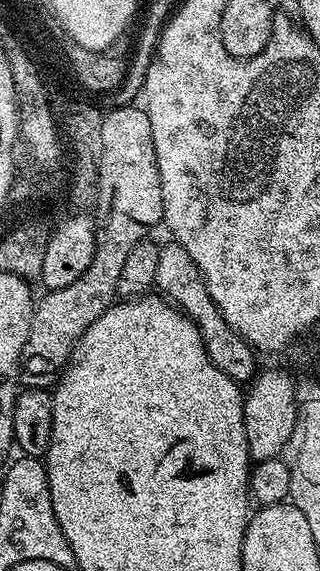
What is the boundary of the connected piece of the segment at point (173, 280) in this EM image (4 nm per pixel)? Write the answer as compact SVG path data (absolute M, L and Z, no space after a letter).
M168 242L161 247L155 291L196 323L210 362L214 362L222 374L237 382L251 381L257 375L257 353L228 325L226 318L222 318L218 306L214 306L214 298L210 298L210 290L206 290L206 282L197 270L194 258L190 258L180 244Z

